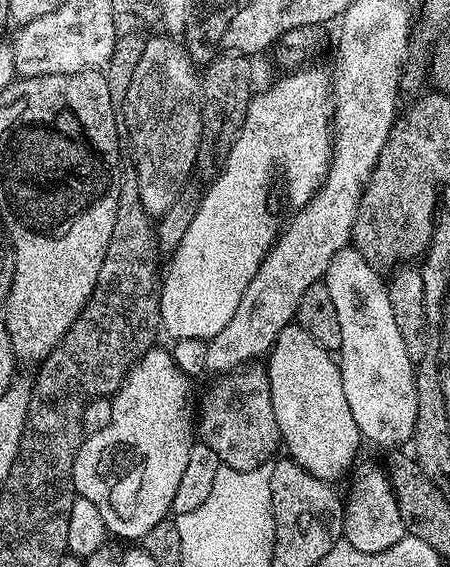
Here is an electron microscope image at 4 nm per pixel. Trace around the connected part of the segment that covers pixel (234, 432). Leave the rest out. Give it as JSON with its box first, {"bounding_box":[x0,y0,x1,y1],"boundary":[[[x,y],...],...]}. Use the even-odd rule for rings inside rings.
{"bounding_box":[195,365,281,471],"boundary":[[[246,365],[230,374],[217,388],[214,389],[213,395],[209,395],[205,399],[205,404],[200,404],[199,407],[199,422],[196,424],[195,431],[199,436],[200,442],[207,445],[207,449],[212,449],[215,452],[215,457],[219,457],[219,461],[224,466],[230,467],[231,469],[239,469],[240,471],[250,471],[256,467],[262,467],[267,462],[270,462],[274,458],[272,456],[276,453],[277,447],[279,451],[279,444],[281,443],[281,434],[279,433],[279,425],[275,421],[275,409],[271,405],[271,387],[269,385],[269,372],[264,366],[261,365]]]}

